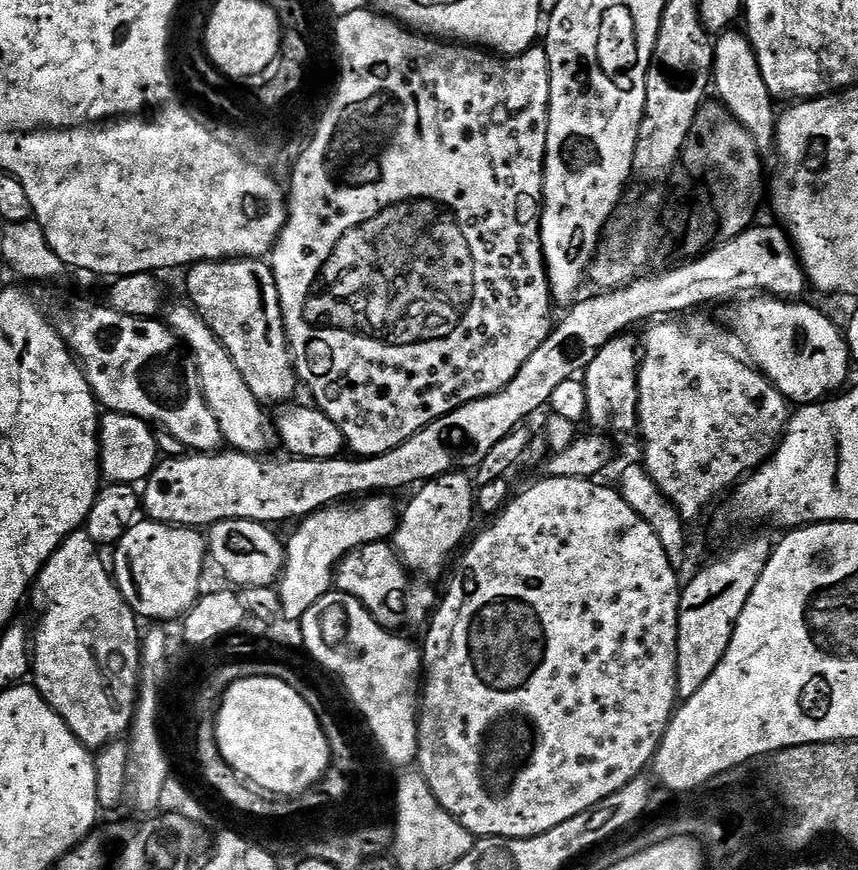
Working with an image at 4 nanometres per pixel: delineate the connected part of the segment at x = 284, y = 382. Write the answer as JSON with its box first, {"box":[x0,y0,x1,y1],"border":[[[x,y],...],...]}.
{"box":[184,258,298,406],"border":[[[233,258],[230,260],[203,260],[201,264],[191,265],[187,269],[188,277],[184,284],[188,287],[187,299],[197,314],[204,319],[206,326],[214,330],[214,334],[226,346],[230,358],[234,358],[234,366],[238,366],[242,378],[246,378],[246,386],[265,406],[284,406],[293,399],[298,388],[296,362],[292,359],[292,347],[288,344],[286,326],[282,318],[282,306],[278,298],[278,286],[274,282],[271,263],[264,258]]]}

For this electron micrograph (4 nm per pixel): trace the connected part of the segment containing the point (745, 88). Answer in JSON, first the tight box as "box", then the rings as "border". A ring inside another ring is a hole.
{"box":[712,30,778,154],"border":[[[729,30],[715,37],[716,57],[712,71],[714,92],[719,103],[727,108],[728,113],[735,118],[754,138],[757,150],[761,154],[771,153],[776,143],[776,122],[778,108],[775,108],[774,97],[762,78],[762,70],[758,66],[756,51],[743,31]]]}

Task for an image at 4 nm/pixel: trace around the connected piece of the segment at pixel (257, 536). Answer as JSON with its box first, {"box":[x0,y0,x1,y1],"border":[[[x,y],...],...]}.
{"box":[206,520,286,589],"border":[[[223,520],[211,525],[206,532],[211,563],[216,563],[225,578],[232,584],[240,584],[241,589],[275,585],[284,570],[286,548],[272,532],[275,531],[269,525],[253,520]]]}

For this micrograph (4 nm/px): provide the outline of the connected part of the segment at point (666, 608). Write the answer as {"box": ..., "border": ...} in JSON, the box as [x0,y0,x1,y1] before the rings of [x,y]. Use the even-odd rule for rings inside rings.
{"box":[416,475,682,840],"border":[[[545,475],[544,480],[537,484],[532,484],[521,496],[513,495],[508,503],[504,505],[502,511],[495,517],[496,520],[476,541],[463,549],[464,557],[460,560],[460,565],[456,568],[456,573],[452,576],[452,581],[448,584],[448,593],[444,596],[444,601],[436,608],[436,613],[432,616],[432,625],[428,628],[428,633],[424,636],[422,643],[422,668],[426,673],[426,679],[422,684],[422,703],[418,723],[418,750],[416,751],[416,764],[418,771],[430,786],[434,798],[455,820],[462,822],[466,830],[473,838],[483,838],[485,836],[501,836],[502,838],[514,838],[515,840],[525,840],[538,834],[546,834],[554,830],[554,826],[562,826],[570,818],[578,814],[588,812],[610,794],[622,790],[629,782],[637,779],[644,767],[653,763],[656,750],[660,746],[660,740],[664,736],[668,723],[672,720],[672,714],[678,707],[678,697],[676,694],[676,643],[678,642],[678,614],[680,613],[680,594],[682,591],[682,580],[676,577],[677,565],[670,562],[662,542],[658,542],[658,534],[646,523],[639,514],[635,512],[620,497],[619,491],[615,487],[607,488],[604,484],[596,484],[595,479],[575,476],[574,478],[562,478],[561,476]]]}

